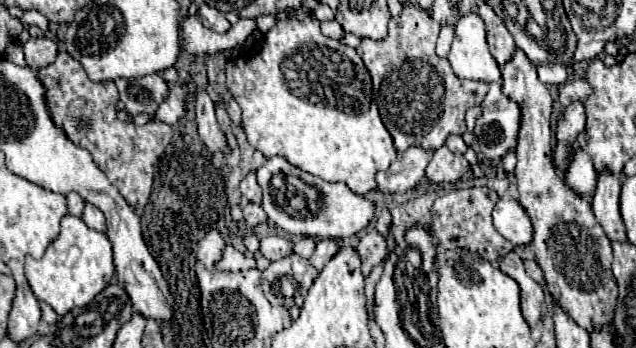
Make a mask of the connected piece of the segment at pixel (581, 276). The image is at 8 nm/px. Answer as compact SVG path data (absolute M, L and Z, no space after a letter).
M517 48L511 62L507 62L501 68L501 74L503 74L503 94L507 94L507 98L511 98L513 102L519 102L519 108L523 114L521 130L519 130L519 138L517 138L515 176L517 176L517 186L519 186L519 204L527 210L527 214L531 216L531 222L533 222L531 248L537 254L537 264L541 266L541 270L545 274L551 296L555 298L555 302L559 302L559 306L563 306L563 310L567 310L567 314L571 314L573 322L583 326L587 332L605 330L613 320L615 302L617 302L617 282L611 274L611 260L613 260L611 242L605 236L601 224L595 220L589 200L583 198L581 194L575 194L575 190L567 188L563 178L557 178L557 174L555 174L555 168L549 158L549 152L551 152L551 130L549 130L551 96L549 96L547 86L543 82L539 82L535 66L529 62L529 58L523 54L523 50Z

